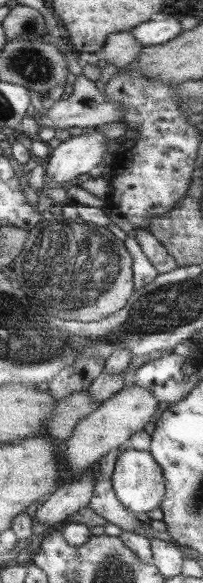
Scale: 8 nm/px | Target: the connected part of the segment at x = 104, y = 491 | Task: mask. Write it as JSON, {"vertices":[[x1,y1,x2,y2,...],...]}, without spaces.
{"vertices":[[98,477,96,483,96,489,89,505,98,515,107,519,110,523,114,523,124,529,125,532,130,532,132,530,140,529,141,522,136,519,136,513,132,510,129,510,119,499,114,490,112,477]]}

